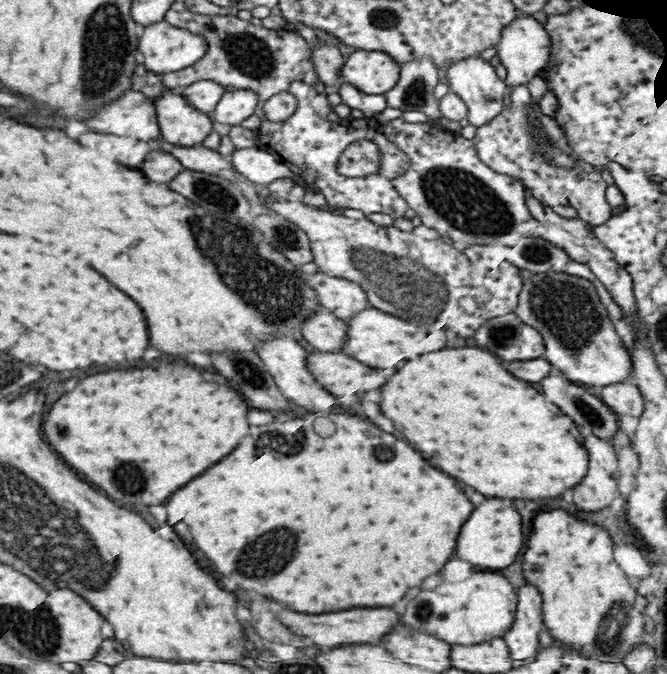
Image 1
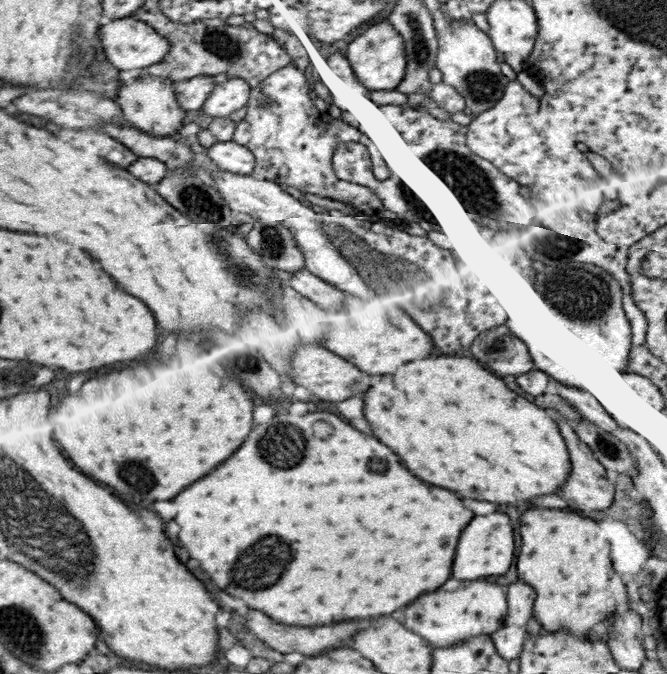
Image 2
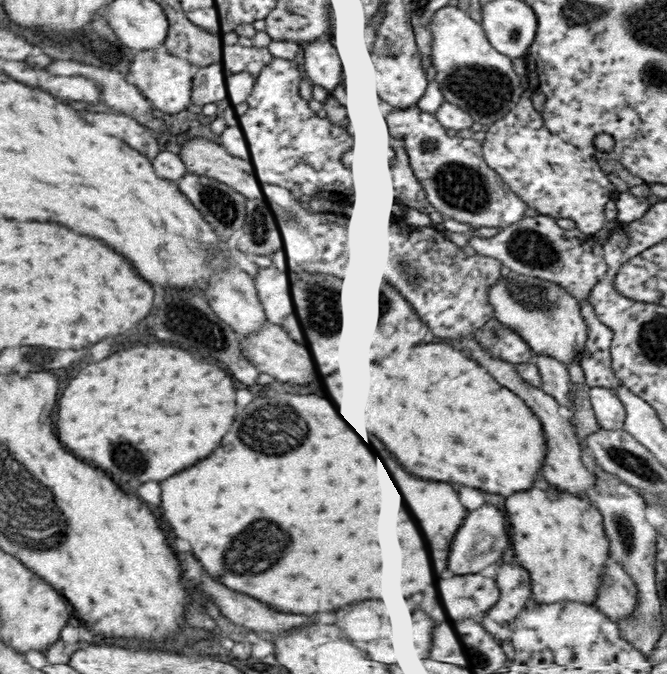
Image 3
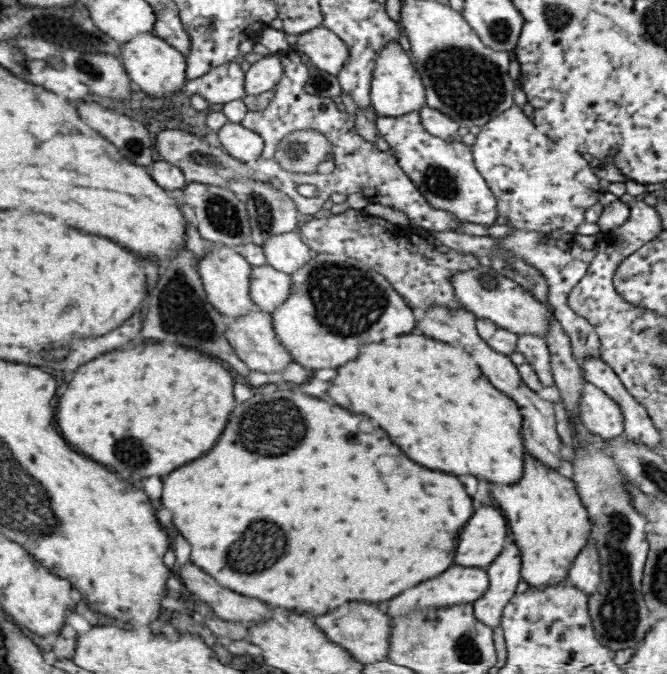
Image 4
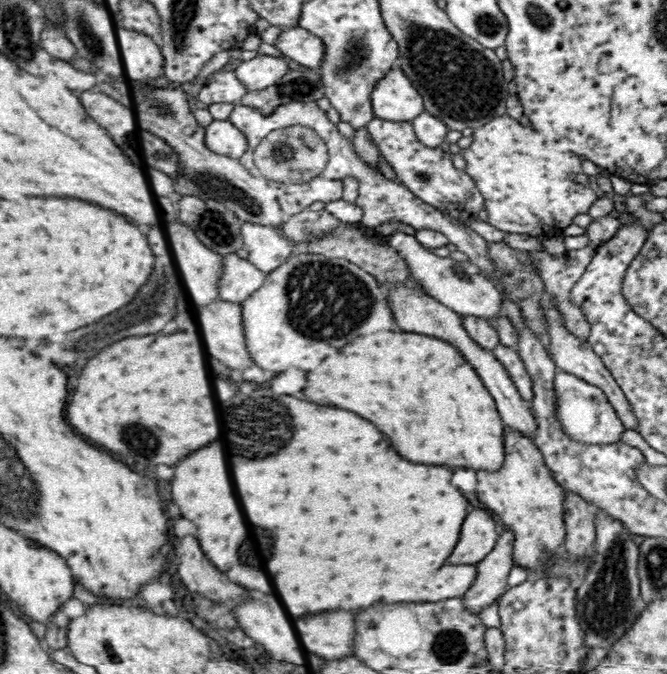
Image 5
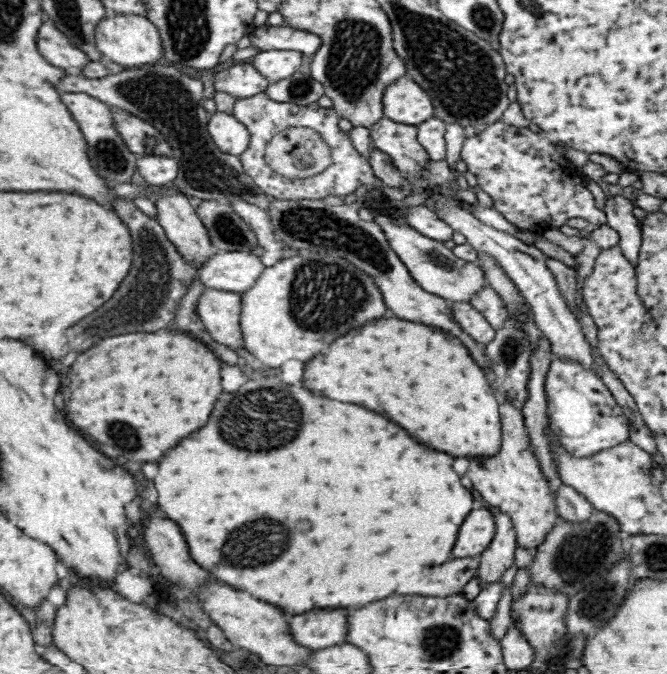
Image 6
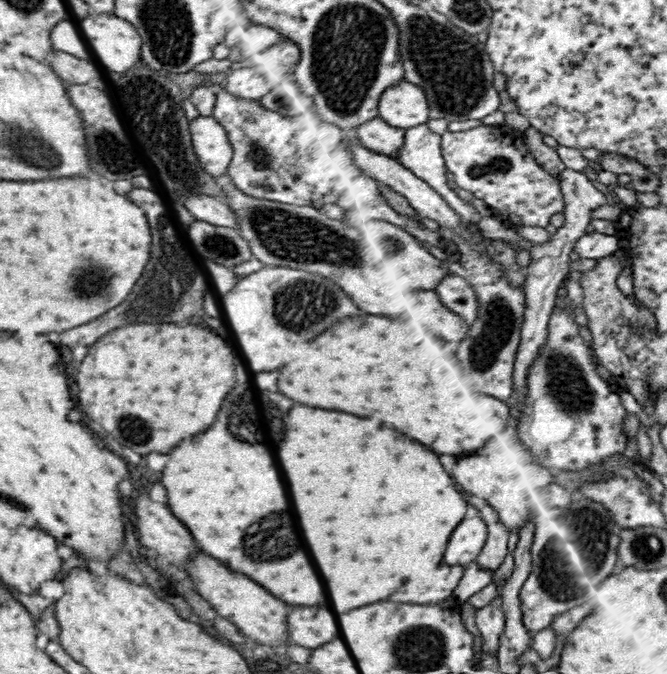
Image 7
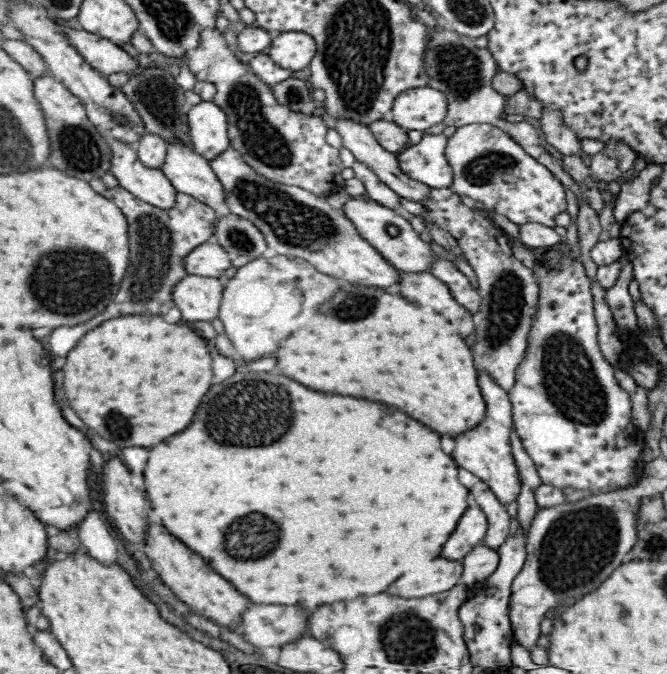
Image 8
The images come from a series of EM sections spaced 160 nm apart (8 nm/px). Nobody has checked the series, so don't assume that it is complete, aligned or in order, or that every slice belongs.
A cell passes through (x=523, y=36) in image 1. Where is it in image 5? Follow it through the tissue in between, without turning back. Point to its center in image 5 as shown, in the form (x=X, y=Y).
(x=471, y=8)

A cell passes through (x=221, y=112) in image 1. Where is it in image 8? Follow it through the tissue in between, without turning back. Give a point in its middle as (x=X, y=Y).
(x=293, y=50)

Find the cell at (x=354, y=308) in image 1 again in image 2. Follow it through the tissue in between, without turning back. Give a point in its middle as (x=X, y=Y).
(x=302, y=281)

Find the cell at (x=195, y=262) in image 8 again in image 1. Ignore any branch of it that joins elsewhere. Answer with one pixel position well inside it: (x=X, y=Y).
(x=323, y=333)

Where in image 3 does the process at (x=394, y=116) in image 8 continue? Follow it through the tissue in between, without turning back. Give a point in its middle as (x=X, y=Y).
(x=395, y=72)

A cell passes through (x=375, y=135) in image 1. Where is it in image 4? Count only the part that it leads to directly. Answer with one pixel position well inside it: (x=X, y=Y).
(x=359, y=169)

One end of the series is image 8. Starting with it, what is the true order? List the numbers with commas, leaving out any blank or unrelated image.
8, 7, 6, 5, 4, 3, 2, 1

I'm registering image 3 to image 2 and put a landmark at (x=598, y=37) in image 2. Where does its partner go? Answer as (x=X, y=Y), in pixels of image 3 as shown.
(x=609, y=44)

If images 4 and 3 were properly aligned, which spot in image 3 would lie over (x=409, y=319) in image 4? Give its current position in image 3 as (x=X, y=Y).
(x=415, y=321)

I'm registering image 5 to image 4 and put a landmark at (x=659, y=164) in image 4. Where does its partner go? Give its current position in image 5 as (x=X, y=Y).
(x=656, y=165)

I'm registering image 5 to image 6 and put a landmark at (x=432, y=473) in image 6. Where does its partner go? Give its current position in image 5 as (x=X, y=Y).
(x=425, y=475)

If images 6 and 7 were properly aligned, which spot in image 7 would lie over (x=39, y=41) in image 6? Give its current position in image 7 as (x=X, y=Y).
(x=57, y=39)

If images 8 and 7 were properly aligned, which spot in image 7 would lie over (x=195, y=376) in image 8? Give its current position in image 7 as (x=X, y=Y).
(x=212, y=374)

